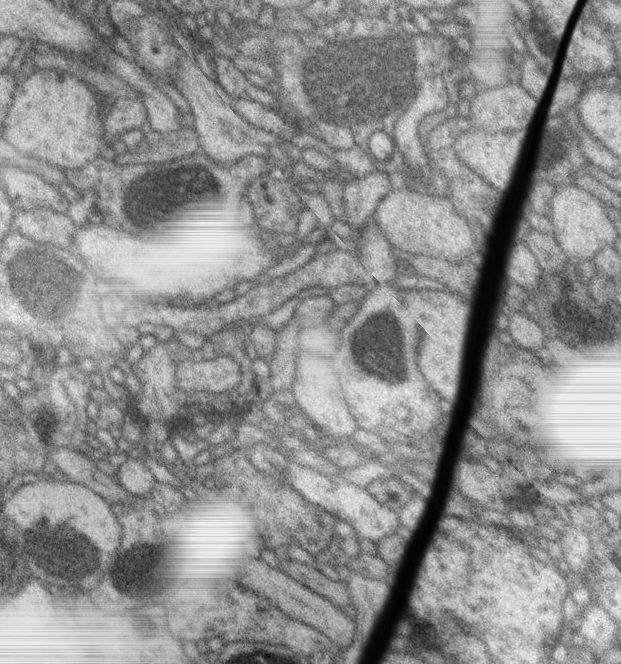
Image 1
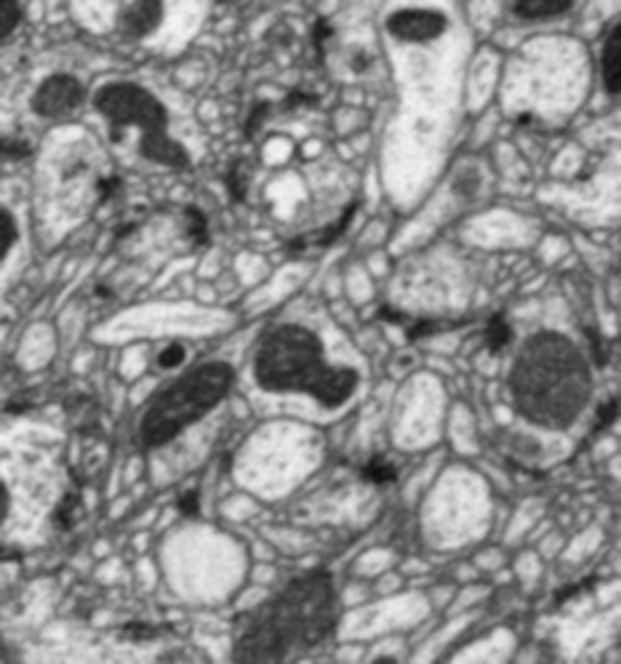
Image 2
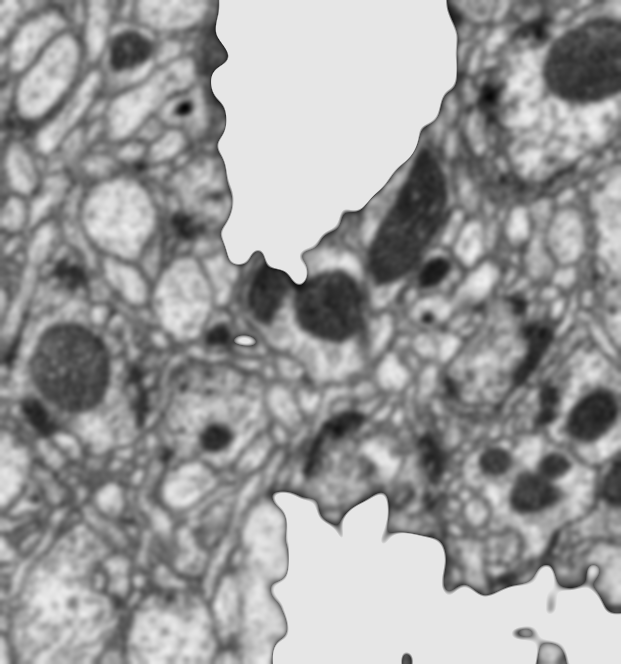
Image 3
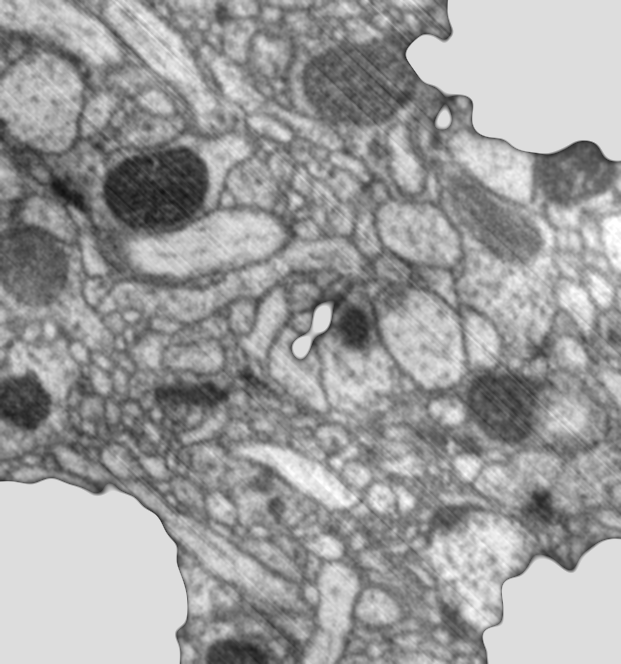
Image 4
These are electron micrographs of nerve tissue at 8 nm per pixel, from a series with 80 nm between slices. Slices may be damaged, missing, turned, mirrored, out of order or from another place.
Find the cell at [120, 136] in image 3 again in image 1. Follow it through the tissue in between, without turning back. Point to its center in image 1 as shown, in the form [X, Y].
[581, 227]

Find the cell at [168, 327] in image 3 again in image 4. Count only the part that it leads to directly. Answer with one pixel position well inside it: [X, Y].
[416, 232]

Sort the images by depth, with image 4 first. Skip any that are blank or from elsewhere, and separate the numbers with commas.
4, 1, 2, 3

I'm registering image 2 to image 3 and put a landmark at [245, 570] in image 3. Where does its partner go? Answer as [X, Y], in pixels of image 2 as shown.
[448, 127]

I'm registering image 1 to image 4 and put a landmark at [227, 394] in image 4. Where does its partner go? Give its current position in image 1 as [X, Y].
[245, 409]

